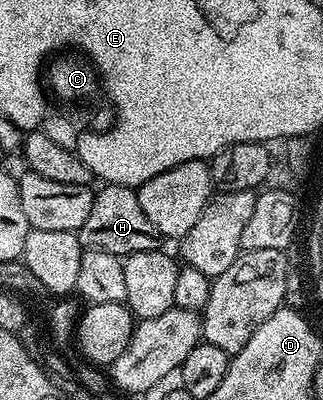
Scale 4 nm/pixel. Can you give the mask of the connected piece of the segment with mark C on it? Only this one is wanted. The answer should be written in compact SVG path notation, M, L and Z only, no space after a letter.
M59 43L59 47L51 47L51 51L39 59L35 79L45 84L39 91L39 99L43 99L43 107L50 117L26 127L22 131L24 139L40 131L53 137L57 145L68 147L80 159L83 156L81 145L87 135L112 135L115 127L119 127L119 106L108 100L105 89L107 75L103 75L103 67L99 67L95 55L91 55L83 43Z

